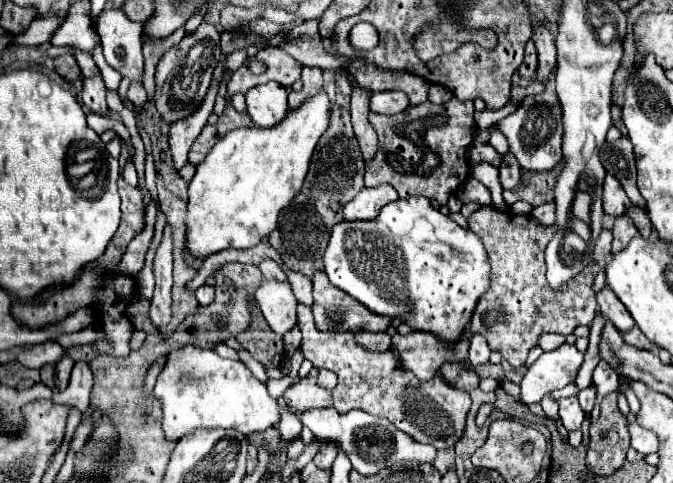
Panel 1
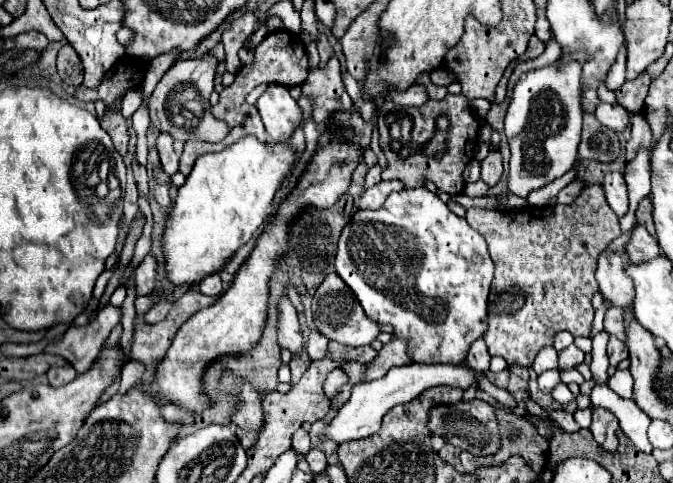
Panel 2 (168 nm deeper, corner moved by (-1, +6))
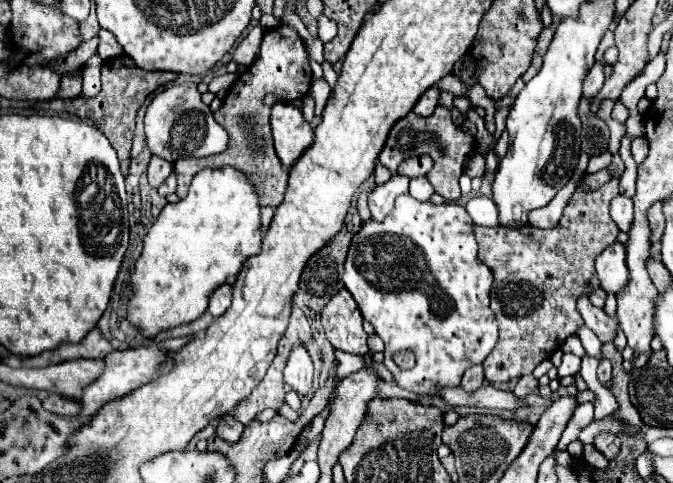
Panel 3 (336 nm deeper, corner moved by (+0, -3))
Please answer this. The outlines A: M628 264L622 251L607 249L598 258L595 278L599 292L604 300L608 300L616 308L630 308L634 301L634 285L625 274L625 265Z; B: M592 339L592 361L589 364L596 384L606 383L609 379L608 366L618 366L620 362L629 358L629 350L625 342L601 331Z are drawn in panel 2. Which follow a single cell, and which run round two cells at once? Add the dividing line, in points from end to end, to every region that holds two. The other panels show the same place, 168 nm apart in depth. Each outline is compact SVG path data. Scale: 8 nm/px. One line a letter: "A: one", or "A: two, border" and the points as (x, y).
A: one
B: two, border (610, 336), (606, 344), (606, 355), (611, 365)

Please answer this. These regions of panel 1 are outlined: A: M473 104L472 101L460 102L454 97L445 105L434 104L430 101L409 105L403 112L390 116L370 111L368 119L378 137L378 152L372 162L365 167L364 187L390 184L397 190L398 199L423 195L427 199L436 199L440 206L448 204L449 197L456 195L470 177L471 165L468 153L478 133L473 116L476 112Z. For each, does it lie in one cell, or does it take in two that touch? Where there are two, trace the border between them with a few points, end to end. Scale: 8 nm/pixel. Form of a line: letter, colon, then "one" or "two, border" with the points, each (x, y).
A: one

